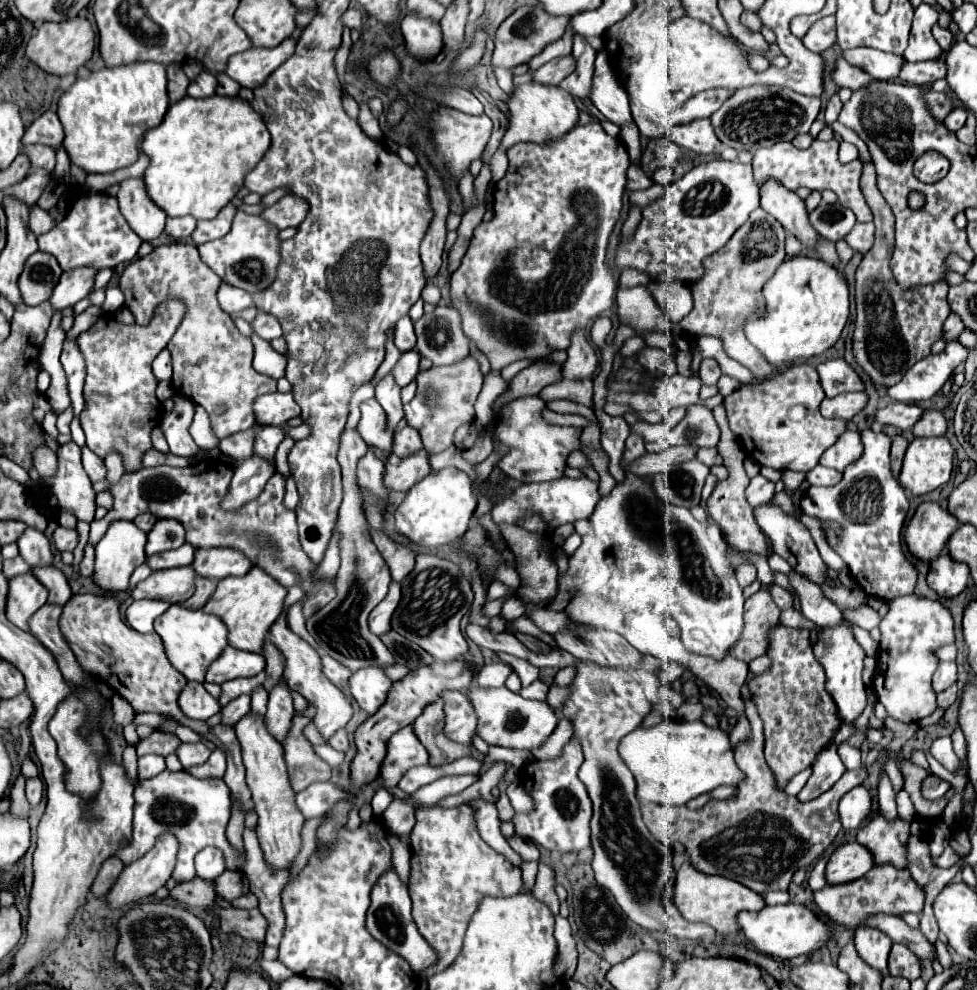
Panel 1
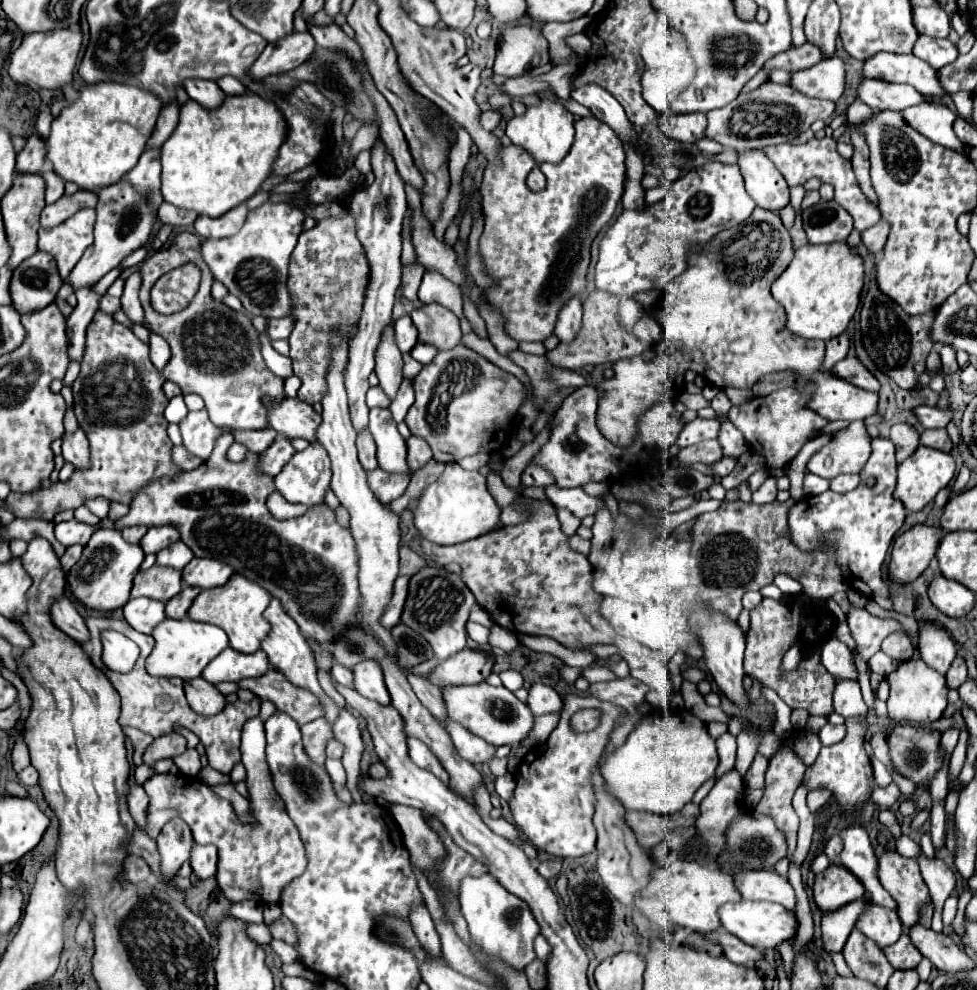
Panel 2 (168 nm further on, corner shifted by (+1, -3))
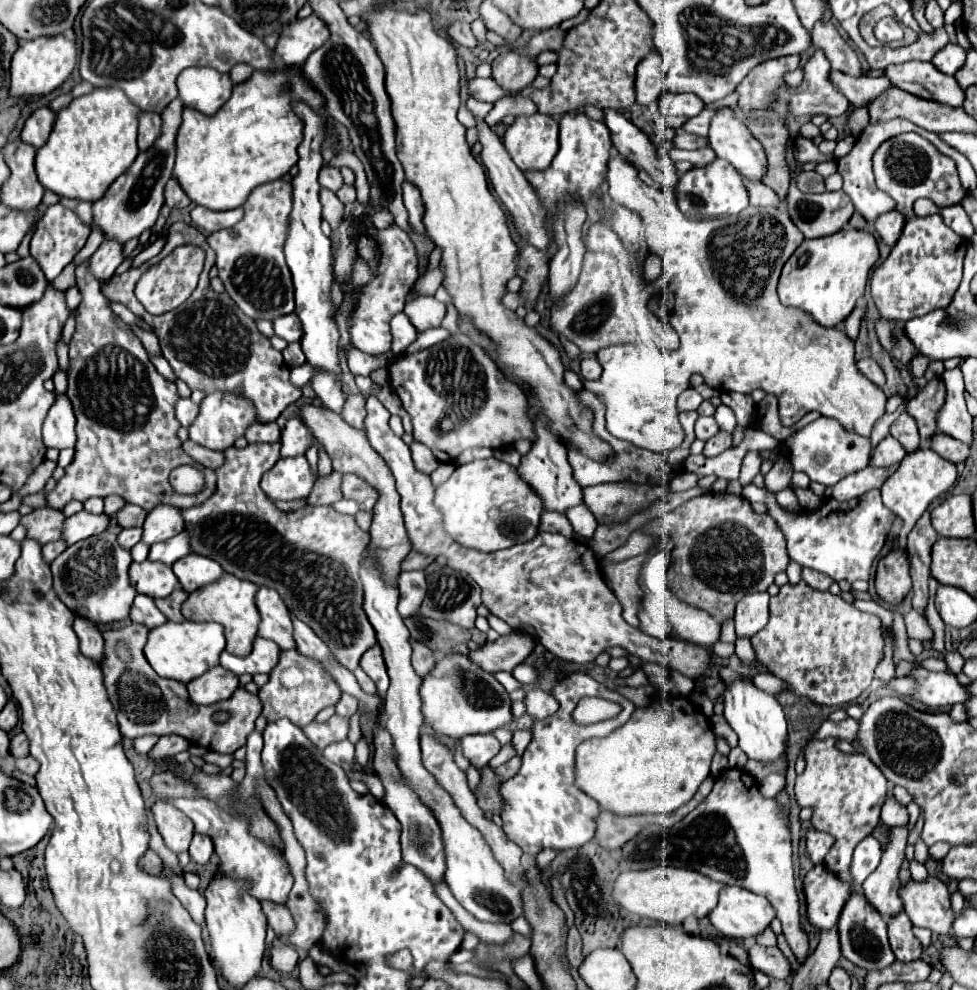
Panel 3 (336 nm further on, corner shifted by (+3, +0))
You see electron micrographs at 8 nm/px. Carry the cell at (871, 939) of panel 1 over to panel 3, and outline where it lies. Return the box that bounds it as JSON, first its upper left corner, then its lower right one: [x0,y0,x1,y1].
[862,826,908,918]

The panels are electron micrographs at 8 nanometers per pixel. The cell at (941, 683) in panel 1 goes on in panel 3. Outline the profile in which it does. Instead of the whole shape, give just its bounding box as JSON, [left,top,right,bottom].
[908,514,938,614]

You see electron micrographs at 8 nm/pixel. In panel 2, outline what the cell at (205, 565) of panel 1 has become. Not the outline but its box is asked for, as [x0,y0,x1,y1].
[184,557,234,589]

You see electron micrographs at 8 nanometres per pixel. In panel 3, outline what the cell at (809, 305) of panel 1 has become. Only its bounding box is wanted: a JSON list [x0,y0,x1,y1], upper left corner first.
[778,226,880,328]

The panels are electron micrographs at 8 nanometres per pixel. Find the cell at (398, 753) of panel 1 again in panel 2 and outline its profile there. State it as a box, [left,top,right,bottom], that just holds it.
[408,737,448,785]

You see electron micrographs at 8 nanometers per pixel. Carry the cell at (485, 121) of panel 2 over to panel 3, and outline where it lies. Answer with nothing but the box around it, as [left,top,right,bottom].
[486,96,536,126]

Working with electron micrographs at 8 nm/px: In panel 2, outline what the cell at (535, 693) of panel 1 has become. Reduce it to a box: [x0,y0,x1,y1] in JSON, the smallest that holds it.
[528,683,562,715]

